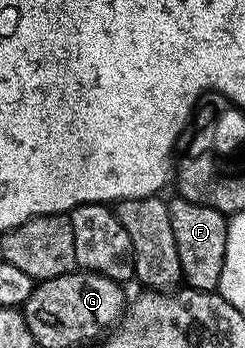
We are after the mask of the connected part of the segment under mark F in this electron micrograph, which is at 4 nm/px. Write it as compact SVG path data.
M181 196L175 197L175 202L171 201L169 207L172 236L176 236L176 252L180 252L180 268L185 285L192 290L217 291L228 240L227 215L216 208L186 202Z

